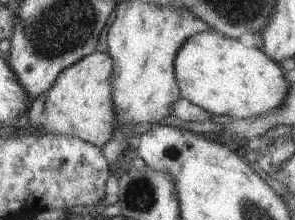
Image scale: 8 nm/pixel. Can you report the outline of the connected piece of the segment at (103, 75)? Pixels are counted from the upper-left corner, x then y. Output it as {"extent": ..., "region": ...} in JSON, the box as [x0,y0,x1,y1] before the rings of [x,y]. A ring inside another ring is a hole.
{"extent":[42,52,117,146],"region":[[[92,52],[68,66],[48,90],[42,117],[42,131],[77,137],[95,146],[105,146],[115,132],[117,112],[111,88],[113,60],[107,53]]]}

